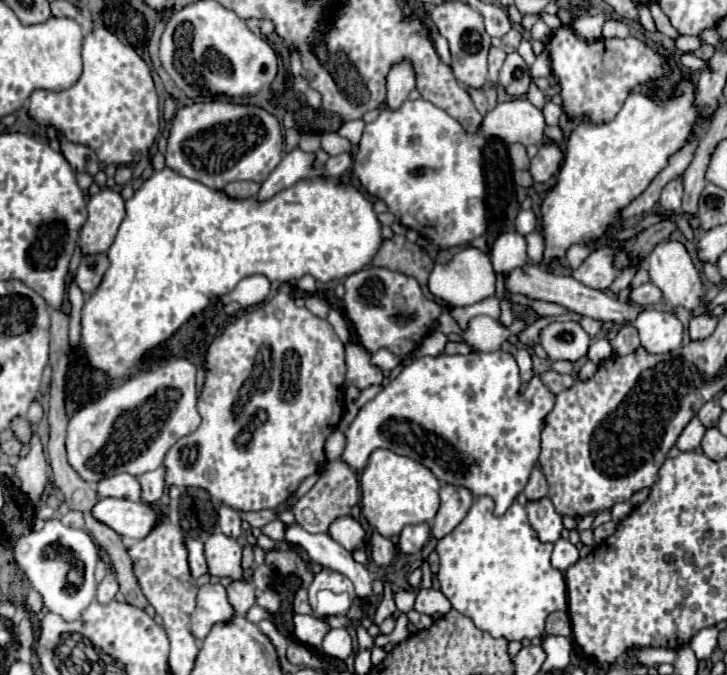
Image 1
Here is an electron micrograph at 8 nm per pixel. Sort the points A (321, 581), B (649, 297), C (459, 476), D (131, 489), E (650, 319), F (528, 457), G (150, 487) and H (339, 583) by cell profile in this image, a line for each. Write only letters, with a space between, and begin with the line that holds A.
A H
B
C F
D
E
G

